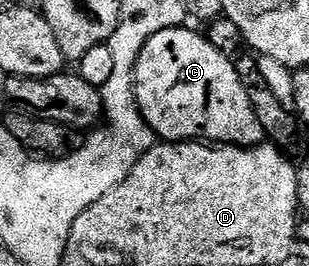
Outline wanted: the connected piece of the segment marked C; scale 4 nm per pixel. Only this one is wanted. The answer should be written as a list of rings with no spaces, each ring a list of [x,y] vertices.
[[[189,26],[180,28],[168,28],[167,30],[159,30],[159,34],[155,34],[149,39],[139,54],[139,62],[135,66],[135,94],[137,95],[137,105],[143,118],[147,122],[147,126],[153,131],[154,137],[160,138],[165,142],[212,142],[214,145],[236,144],[238,146],[252,146],[260,144],[266,139],[263,126],[259,126],[259,118],[255,118],[255,110],[251,110],[251,98],[247,98],[247,90],[243,86],[243,82],[237,73],[236,63],[230,57],[225,56],[219,50],[215,50],[215,46],[211,46],[208,35],[192,32]]]

